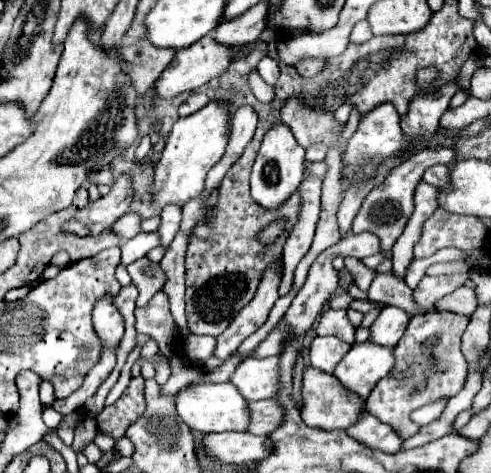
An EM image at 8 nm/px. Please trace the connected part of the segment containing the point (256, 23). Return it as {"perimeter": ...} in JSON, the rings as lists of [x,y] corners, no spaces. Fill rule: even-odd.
{"perimeter":[[[268,2],[252,6],[252,10],[246,10],[240,18],[232,22],[222,22],[212,30],[212,38],[222,46],[244,46],[250,42],[256,42],[260,38],[260,32],[266,26],[266,14],[268,14]]]}

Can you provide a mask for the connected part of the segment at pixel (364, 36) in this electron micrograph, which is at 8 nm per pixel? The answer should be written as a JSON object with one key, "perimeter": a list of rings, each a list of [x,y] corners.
{"perimeter":[[[362,20],[362,22],[358,22],[358,24],[354,26],[354,30],[352,30],[352,34],[350,34],[350,42],[354,42],[354,44],[362,44],[362,42],[366,42],[368,38],[372,38],[370,24],[368,24],[366,20]]]}

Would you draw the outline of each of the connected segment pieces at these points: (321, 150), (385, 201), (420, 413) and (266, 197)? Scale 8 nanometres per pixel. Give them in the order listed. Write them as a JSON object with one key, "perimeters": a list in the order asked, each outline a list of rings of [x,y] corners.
{"perimeters":[[[[312,144],[308,150],[306,150],[306,160],[310,160],[310,162],[320,162],[320,160],[324,160],[324,156],[326,156],[326,146],[324,144]]],[[[436,148],[436,150],[422,150],[420,154],[414,154],[412,158],[408,158],[406,162],[402,162],[400,166],[396,166],[382,184],[378,184],[376,188],[372,188],[372,192],[364,198],[354,222],[352,222],[352,232],[360,234],[360,232],[372,232],[380,238],[380,250],[388,252],[392,250],[394,242],[398,240],[398,236],[404,232],[406,222],[410,220],[412,212],[414,212],[414,186],[418,184],[418,180],[422,178],[424,170],[428,166],[434,164],[452,164],[456,160],[456,150],[452,148]]],[[[444,400],[444,402],[434,402],[434,404],[426,404],[426,406],[418,408],[418,410],[414,410],[414,412],[410,414],[410,418],[412,418],[412,420],[414,420],[414,424],[418,424],[418,426],[430,424],[432,420],[436,420],[436,418],[438,418],[438,416],[442,414],[444,406],[446,406],[446,400]]],[[[278,124],[268,130],[268,134],[262,140],[258,158],[252,166],[250,186],[252,186],[252,198],[266,210],[276,210],[282,206],[300,186],[302,182],[302,162],[304,162],[304,148],[294,140],[288,126]]]]}

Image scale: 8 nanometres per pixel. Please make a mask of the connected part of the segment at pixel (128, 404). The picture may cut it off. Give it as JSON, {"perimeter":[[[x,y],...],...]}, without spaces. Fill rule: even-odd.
{"perimeter":[[[132,378],[130,386],[124,390],[124,394],[112,404],[106,406],[98,416],[98,430],[112,436],[114,440],[120,440],[130,424],[134,424],[142,412],[146,410],[144,400],[144,378]]]}

